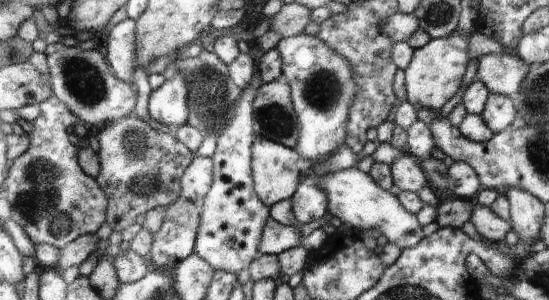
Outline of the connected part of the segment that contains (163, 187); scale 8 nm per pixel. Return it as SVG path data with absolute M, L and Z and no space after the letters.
M136 114L123 118L116 123L99 130L101 149L99 155L102 159L102 174L98 176L99 183L107 192L110 200L108 223L115 231L126 230L129 226L141 221L151 210L158 206L170 206L180 196L180 176L184 168L191 166L194 154L190 154L187 145L180 141L174 131L160 132L152 124L142 120Z

